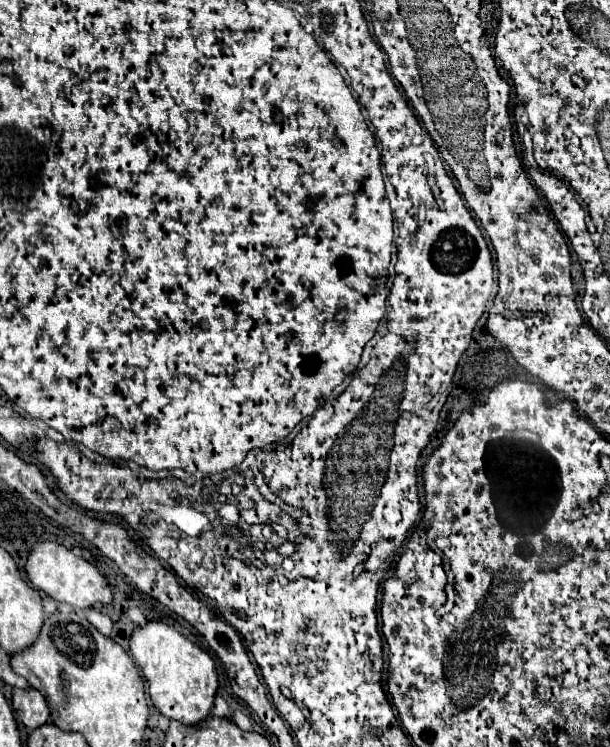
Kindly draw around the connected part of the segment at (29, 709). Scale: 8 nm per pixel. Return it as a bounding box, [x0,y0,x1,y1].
[12,689,50,731]

